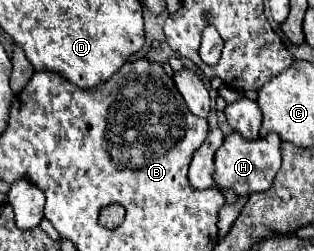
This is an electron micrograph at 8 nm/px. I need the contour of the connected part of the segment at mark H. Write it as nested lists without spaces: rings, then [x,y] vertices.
[[[232,132],[224,138],[224,144],[216,150],[216,172],[214,180],[218,186],[234,190],[238,196],[250,196],[252,192],[266,192],[274,176],[280,168],[280,136],[276,132],[270,132],[266,138],[258,140],[246,140],[238,132]]]

